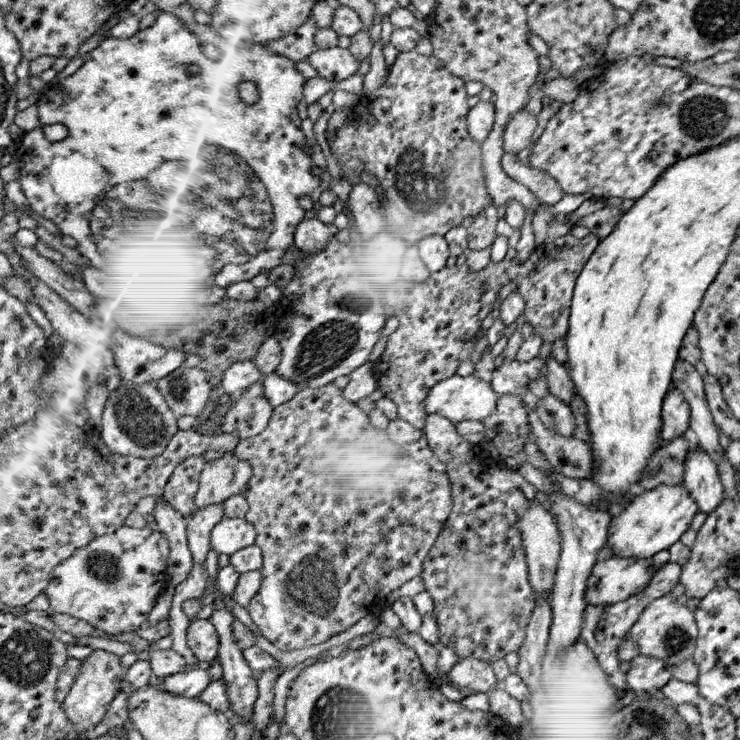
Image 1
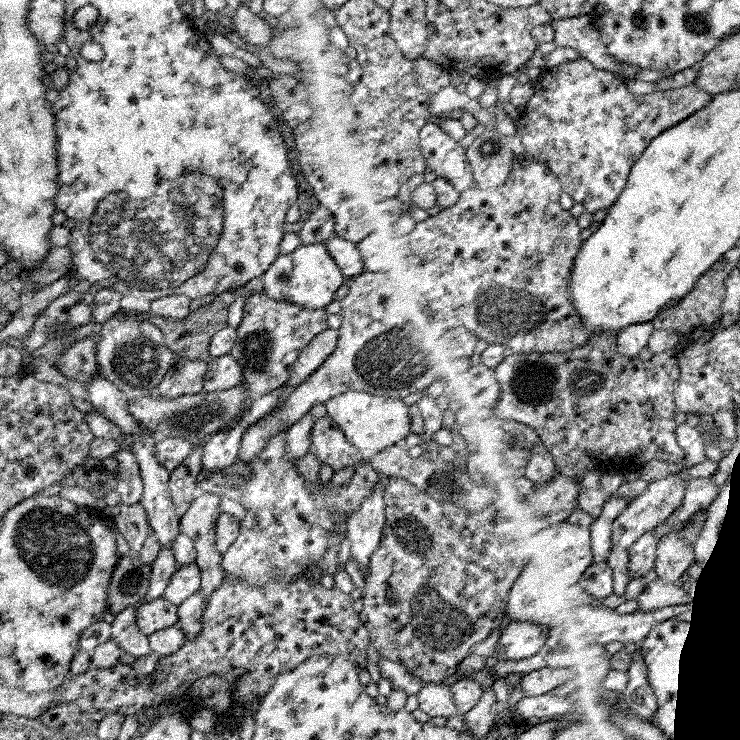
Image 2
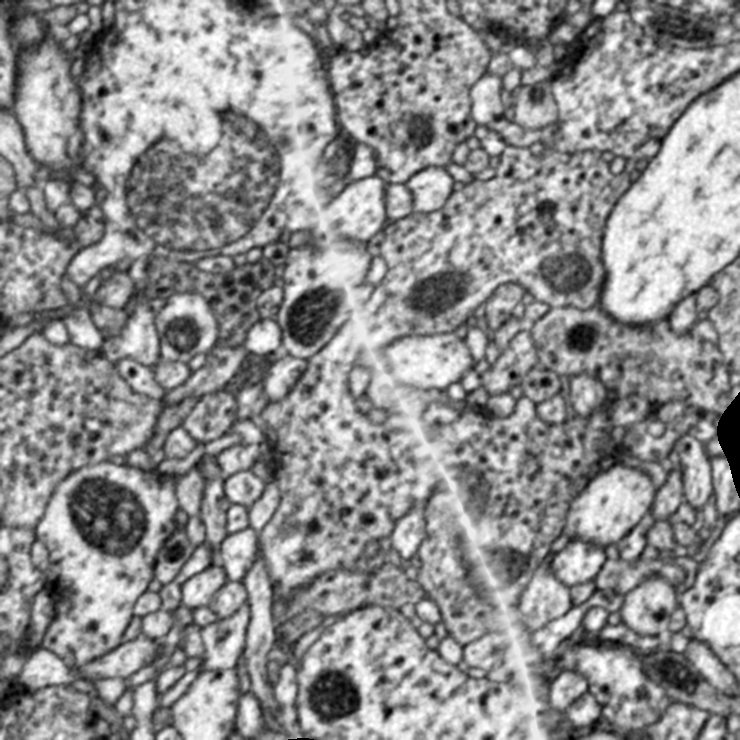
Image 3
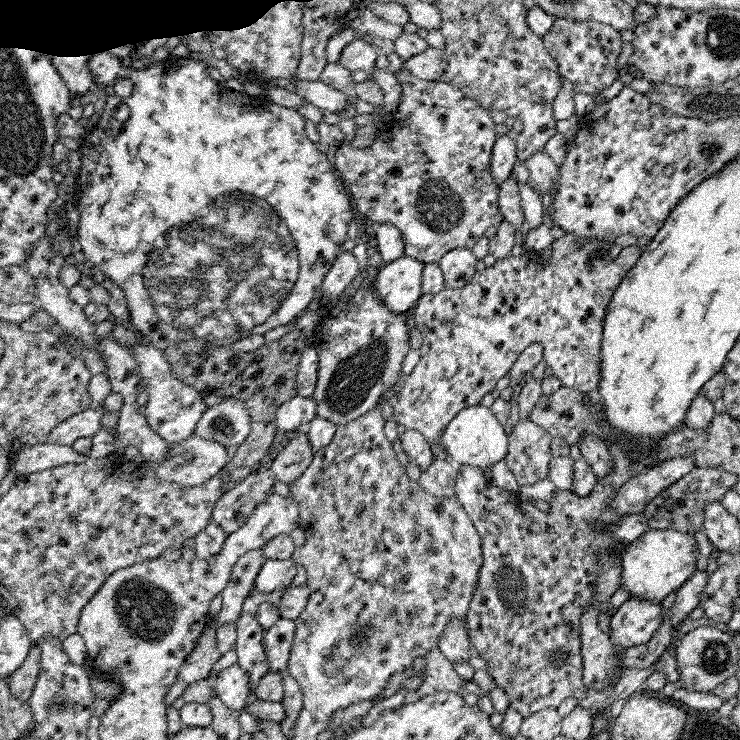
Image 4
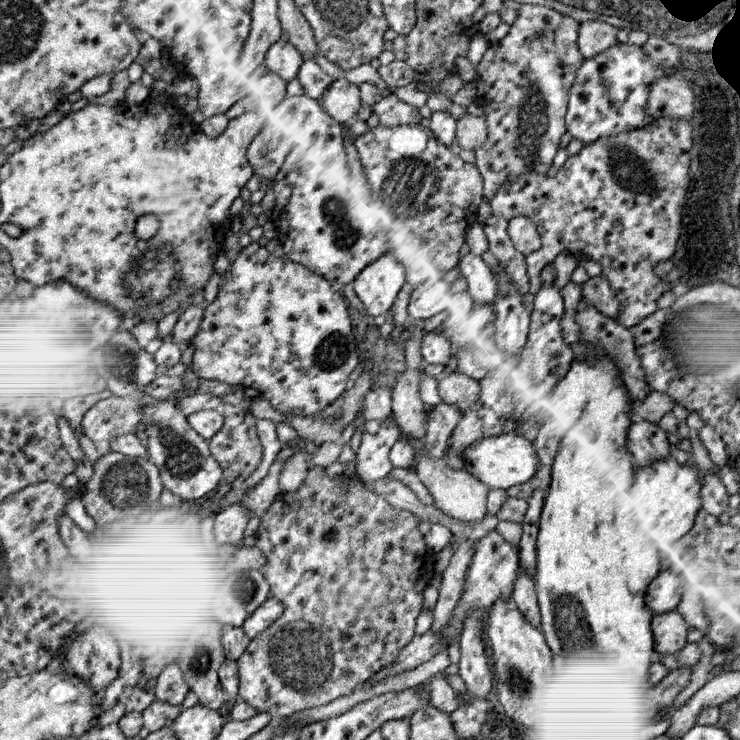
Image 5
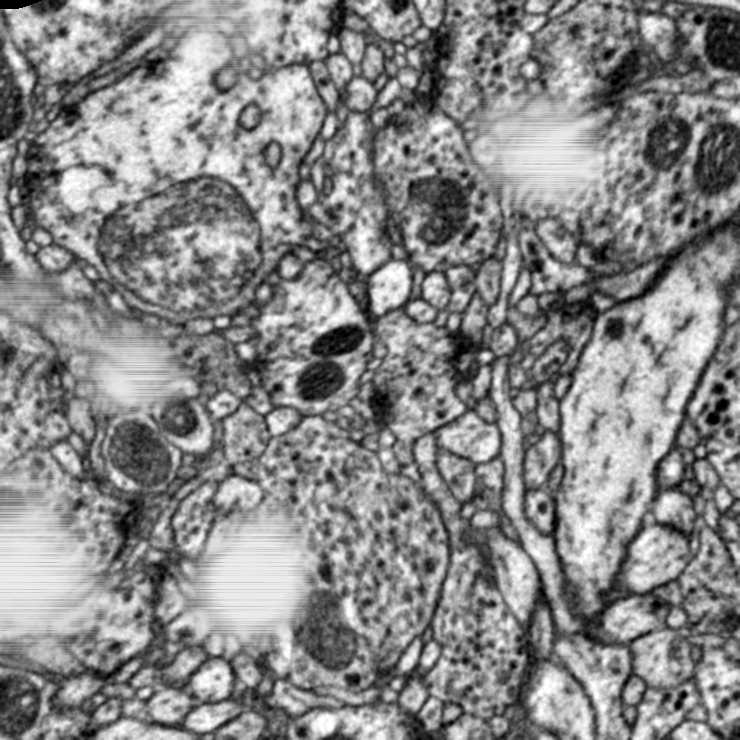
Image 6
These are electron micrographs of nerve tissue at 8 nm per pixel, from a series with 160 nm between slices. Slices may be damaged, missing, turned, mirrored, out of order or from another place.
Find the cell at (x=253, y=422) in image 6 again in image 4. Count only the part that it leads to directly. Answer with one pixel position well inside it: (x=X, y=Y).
(x=297, y=458)

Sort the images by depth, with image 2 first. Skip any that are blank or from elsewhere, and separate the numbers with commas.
2, 3, 4, 1, 6, 5

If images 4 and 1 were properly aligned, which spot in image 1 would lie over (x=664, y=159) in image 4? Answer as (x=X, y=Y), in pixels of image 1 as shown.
(x=658, y=122)

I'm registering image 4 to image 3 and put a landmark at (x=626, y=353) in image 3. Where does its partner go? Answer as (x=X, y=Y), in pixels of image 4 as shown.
(x=646, y=433)

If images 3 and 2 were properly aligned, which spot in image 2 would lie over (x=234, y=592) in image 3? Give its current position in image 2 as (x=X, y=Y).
(x=181, y=631)

